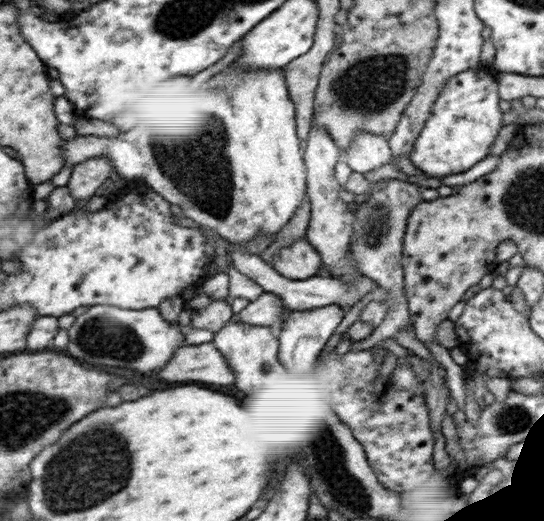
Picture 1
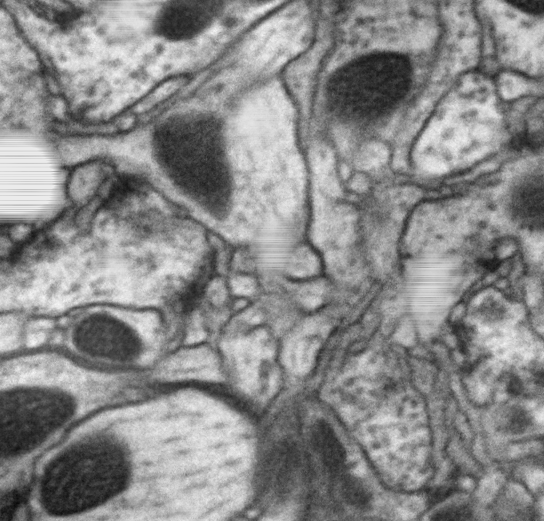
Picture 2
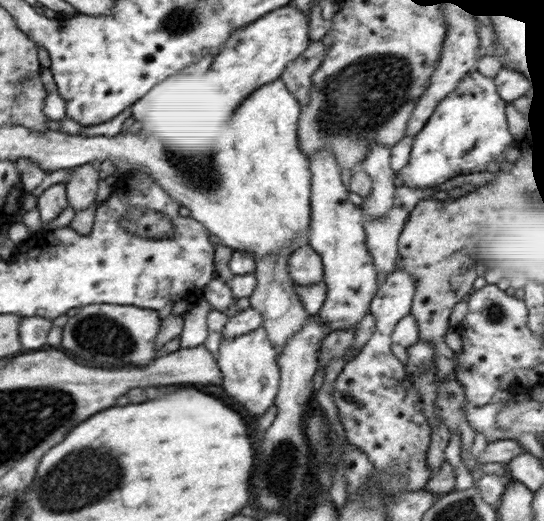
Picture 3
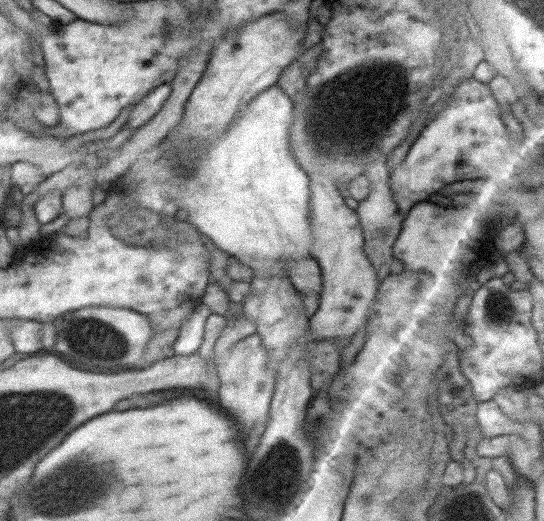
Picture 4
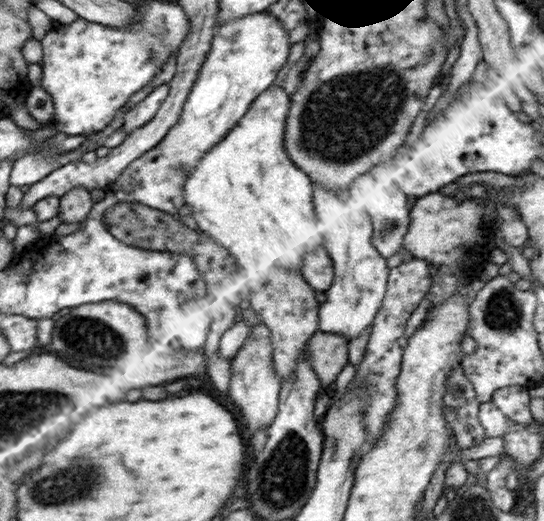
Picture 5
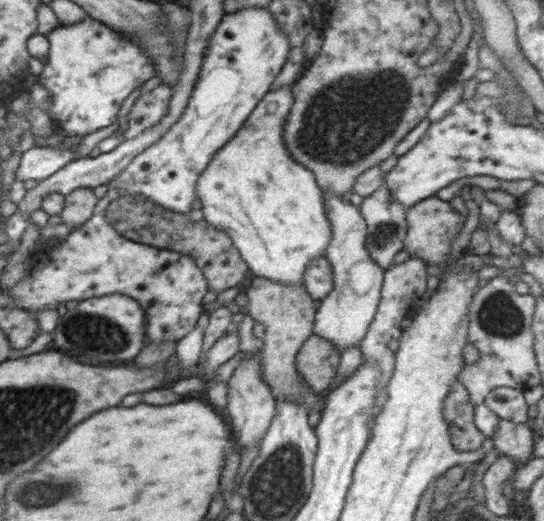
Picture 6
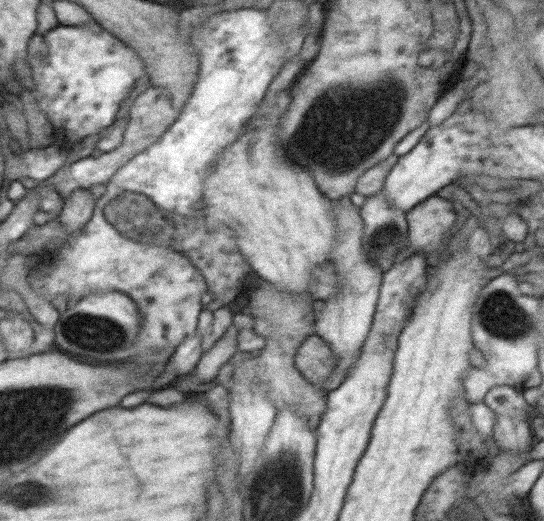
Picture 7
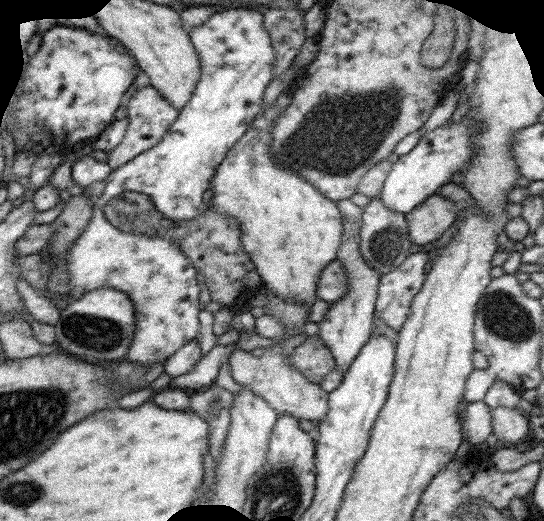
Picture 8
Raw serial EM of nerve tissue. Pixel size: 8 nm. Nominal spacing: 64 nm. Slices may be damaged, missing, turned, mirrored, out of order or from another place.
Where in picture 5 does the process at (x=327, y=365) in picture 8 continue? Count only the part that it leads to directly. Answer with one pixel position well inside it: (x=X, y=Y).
(x=328, y=352)

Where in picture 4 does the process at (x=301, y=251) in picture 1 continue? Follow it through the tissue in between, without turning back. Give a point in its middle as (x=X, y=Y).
(x=305, y=273)

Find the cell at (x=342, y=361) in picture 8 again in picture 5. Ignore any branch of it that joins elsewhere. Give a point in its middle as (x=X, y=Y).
(x=361, y=280)

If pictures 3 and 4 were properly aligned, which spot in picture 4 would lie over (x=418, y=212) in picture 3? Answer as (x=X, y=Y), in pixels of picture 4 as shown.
(x=414, y=217)

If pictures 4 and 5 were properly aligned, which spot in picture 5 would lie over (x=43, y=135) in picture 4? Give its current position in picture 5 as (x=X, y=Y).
(x=42, y=134)

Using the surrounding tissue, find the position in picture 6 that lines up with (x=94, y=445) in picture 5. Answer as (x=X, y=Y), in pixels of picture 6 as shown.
(x=89, y=449)

